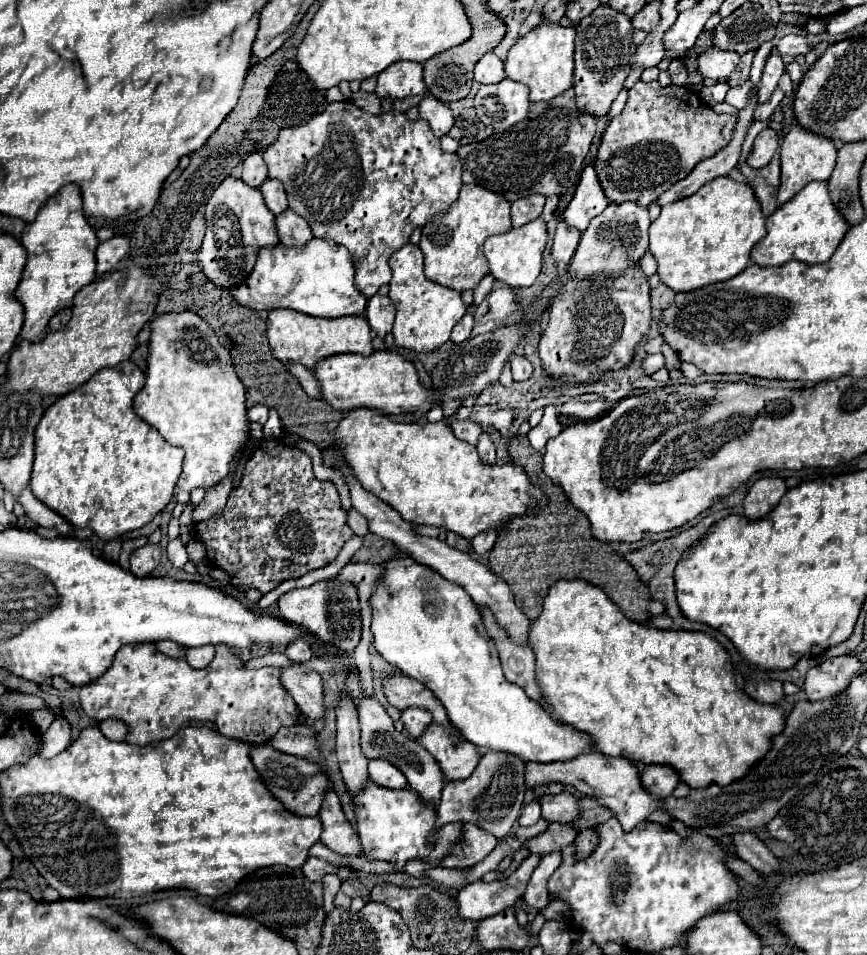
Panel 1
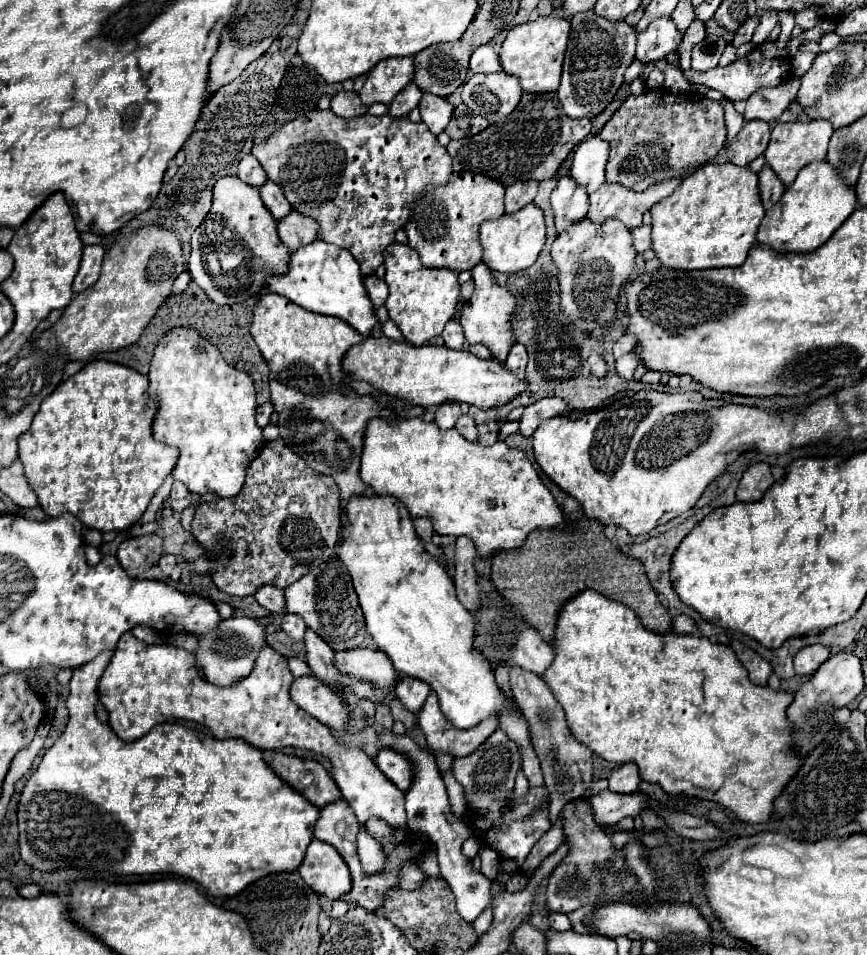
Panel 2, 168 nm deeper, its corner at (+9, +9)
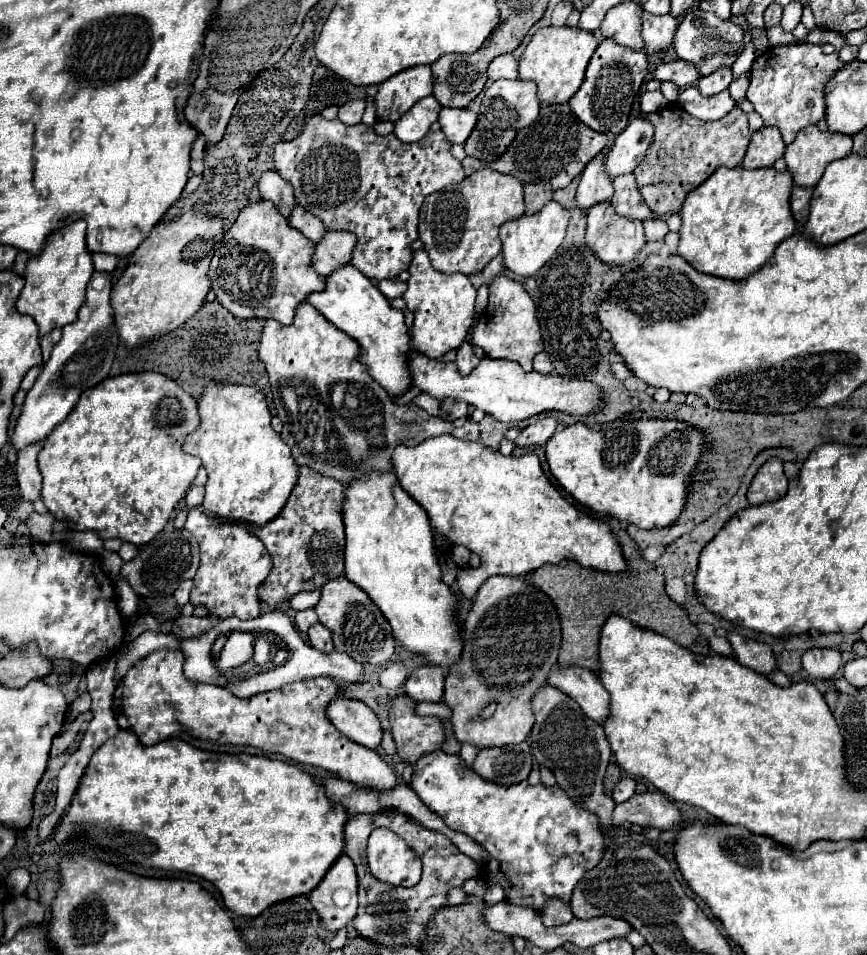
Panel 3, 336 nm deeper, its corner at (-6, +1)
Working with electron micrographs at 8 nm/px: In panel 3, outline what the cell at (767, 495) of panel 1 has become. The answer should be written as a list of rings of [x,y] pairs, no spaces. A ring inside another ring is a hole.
[[[770,459],[756,473],[748,489],[748,501],[750,505],[764,505],[770,501],[778,501],[780,497],[786,495],[786,489],[788,489],[788,479],[782,471],[782,461]]]

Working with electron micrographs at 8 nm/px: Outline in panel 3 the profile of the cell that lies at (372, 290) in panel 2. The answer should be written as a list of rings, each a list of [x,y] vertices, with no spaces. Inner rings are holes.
[[[384,279],[384,281],[378,281],[376,287],[386,295],[386,299],[398,299],[404,295],[406,291],[406,283],[400,281],[400,279]]]

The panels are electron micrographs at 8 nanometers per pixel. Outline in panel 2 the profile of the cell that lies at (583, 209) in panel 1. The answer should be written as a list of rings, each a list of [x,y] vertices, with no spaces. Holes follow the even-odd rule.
[[[591,135],[585,139],[573,159],[571,175],[579,185],[585,185],[587,193],[597,191],[605,183],[605,165],[609,159],[609,143],[605,143],[599,135]]]

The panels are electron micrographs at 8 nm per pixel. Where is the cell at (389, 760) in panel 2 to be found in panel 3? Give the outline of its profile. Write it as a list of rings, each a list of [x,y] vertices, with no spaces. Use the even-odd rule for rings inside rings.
[[[434,751],[422,755],[414,763],[410,787],[426,803],[428,809],[446,819],[444,823],[450,829],[470,835],[490,853],[490,861],[484,867],[484,877],[488,883],[500,883],[510,903],[542,909],[548,897],[560,897],[562,901],[570,901],[574,885],[588,869],[592,869],[602,859],[604,839],[596,815],[578,809],[558,785],[546,787],[538,783],[532,787],[528,783],[518,783],[512,787],[502,787],[480,779],[480,775],[476,775],[472,769],[464,767],[458,755]]]

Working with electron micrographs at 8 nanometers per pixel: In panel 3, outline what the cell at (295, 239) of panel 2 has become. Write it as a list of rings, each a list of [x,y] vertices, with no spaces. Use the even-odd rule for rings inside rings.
[[[326,231],[324,239],[314,245],[312,267],[318,275],[328,275],[352,257],[356,237],[348,231]]]

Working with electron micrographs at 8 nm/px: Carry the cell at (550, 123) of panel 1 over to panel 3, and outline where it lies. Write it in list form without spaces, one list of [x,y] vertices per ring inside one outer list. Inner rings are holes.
[[[542,103],[540,115],[534,121],[534,125],[520,129],[514,137],[514,143],[510,143],[510,147],[508,147],[508,151],[504,151],[504,155],[500,155],[492,163],[466,157],[462,161],[462,165],[464,165],[466,175],[472,175],[478,169],[490,167],[498,173],[516,177],[522,185],[548,183],[556,191],[556,189],[566,187],[576,175],[580,175],[584,171],[584,167],[588,165],[588,161],[594,155],[598,155],[606,145],[608,145],[608,137],[604,133],[598,133],[598,131],[586,127],[572,113],[568,103],[554,103],[554,105]]]

